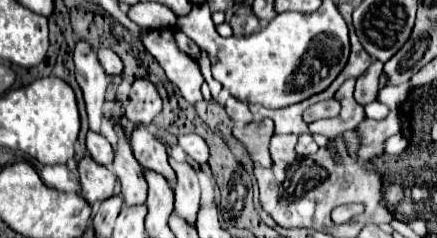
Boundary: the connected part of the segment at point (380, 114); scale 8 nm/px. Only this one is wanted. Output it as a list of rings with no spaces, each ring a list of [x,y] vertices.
[[[373,100],[373,102],[365,104],[365,116],[367,116],[367,118],[383,120],[383,118],[387,116],[387,112],[389,112],[389,108],[387,108],[383,102],[379,102],[379,100]]]

